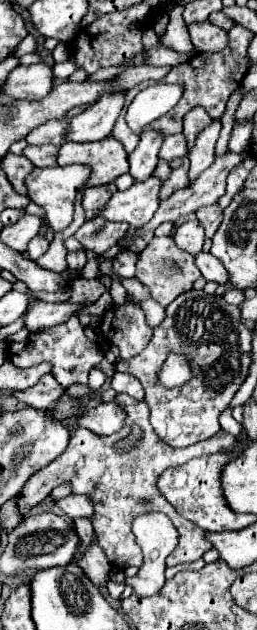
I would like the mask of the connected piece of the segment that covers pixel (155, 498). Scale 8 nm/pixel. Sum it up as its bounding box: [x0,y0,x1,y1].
[16,395,236,569]

